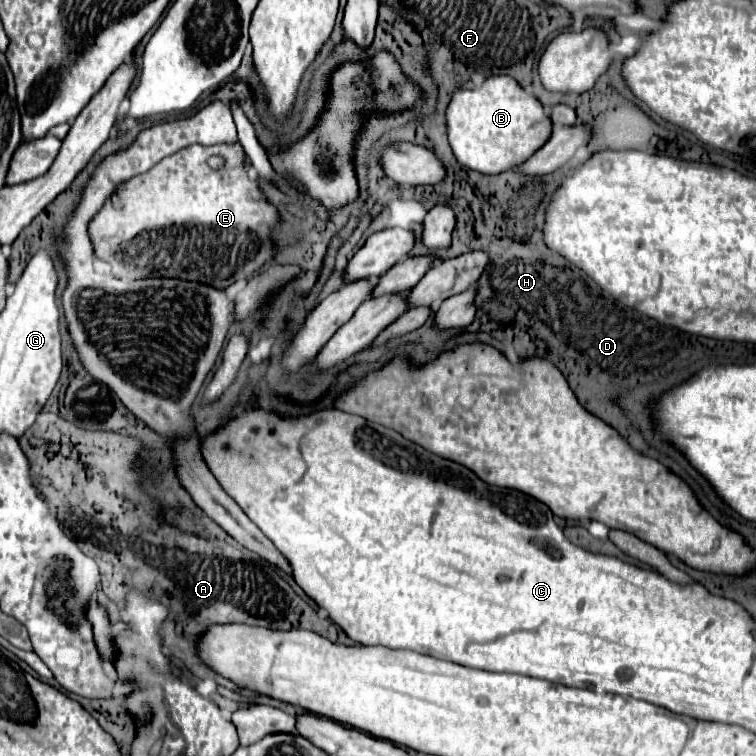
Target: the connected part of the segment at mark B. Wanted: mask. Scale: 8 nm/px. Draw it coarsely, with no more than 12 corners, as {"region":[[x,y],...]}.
{"region":[[510,76],[454,90],[456,160],[480,174],[520,166],[552,124]]}

